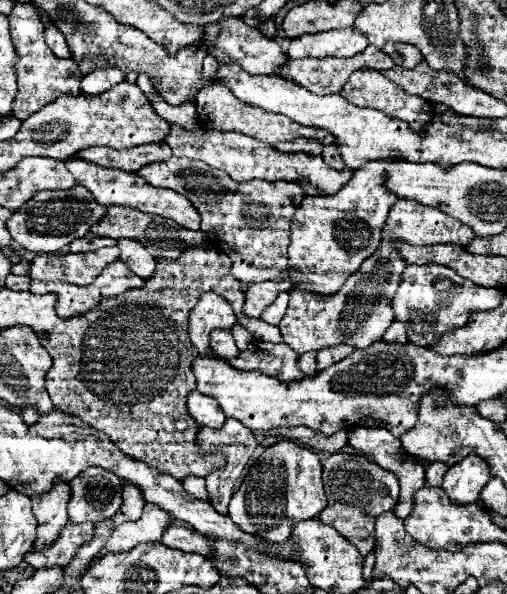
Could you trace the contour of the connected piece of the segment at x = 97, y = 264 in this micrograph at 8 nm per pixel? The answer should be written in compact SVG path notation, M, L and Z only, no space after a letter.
M118 247L98 249L98 253L36 255L30 265L30 277L66 281L72 285L90 285L102 273L102 269L116 259L120 259Z

